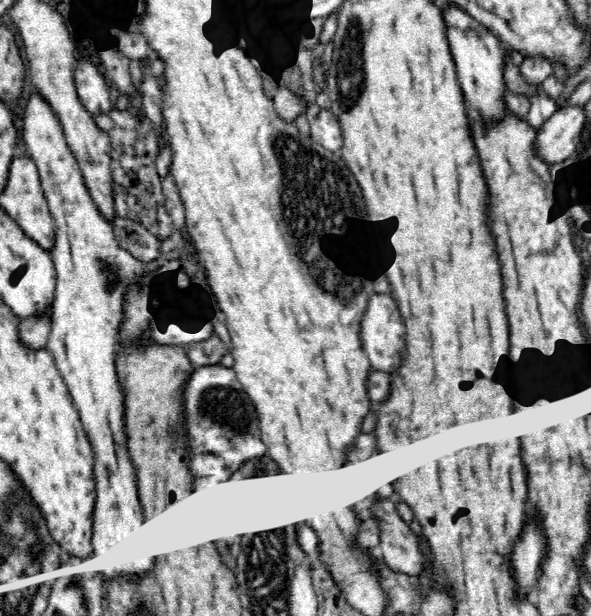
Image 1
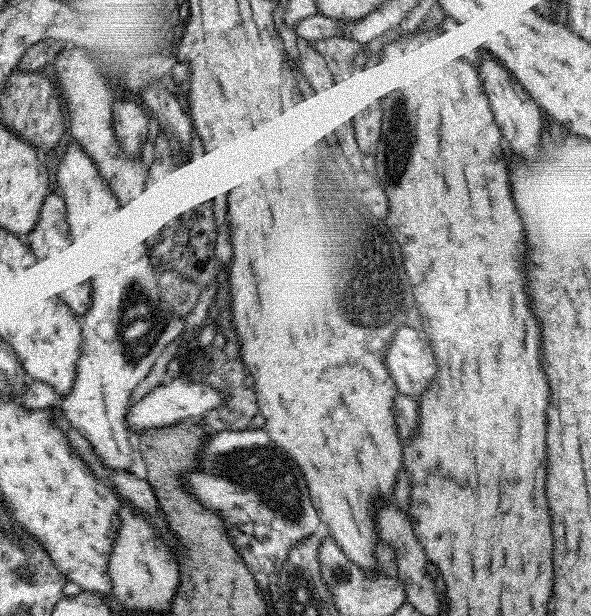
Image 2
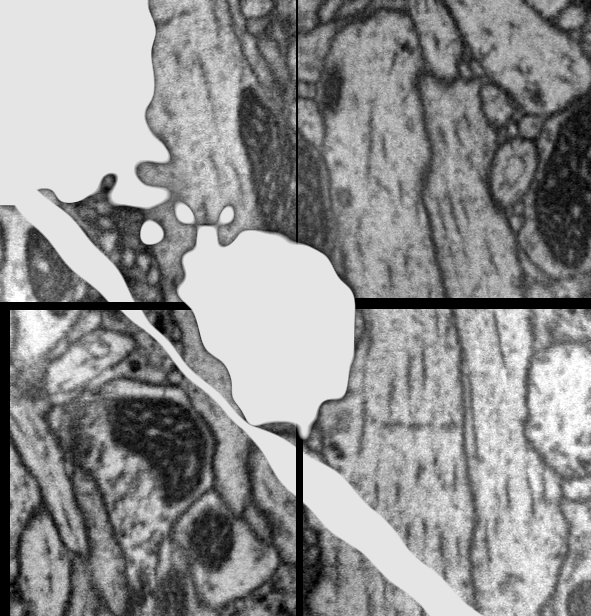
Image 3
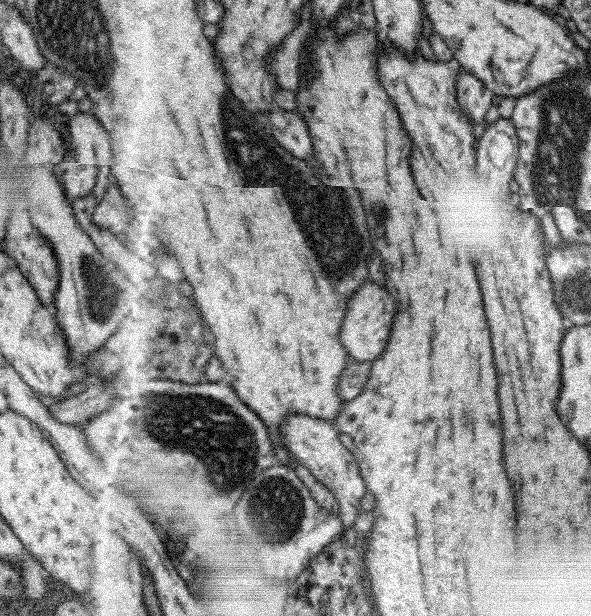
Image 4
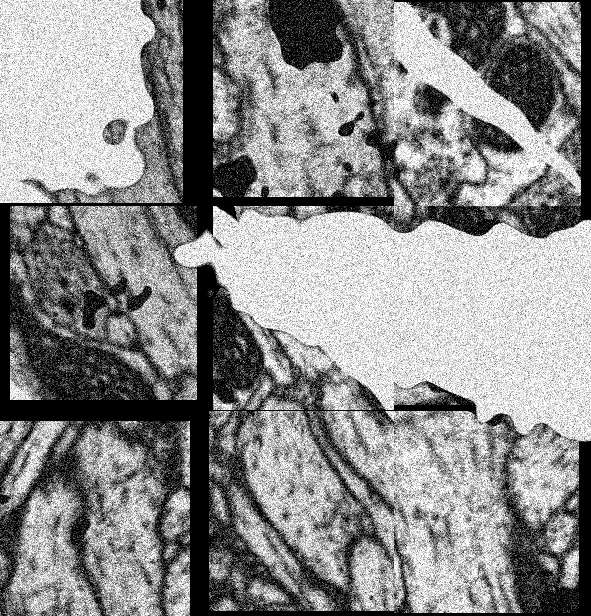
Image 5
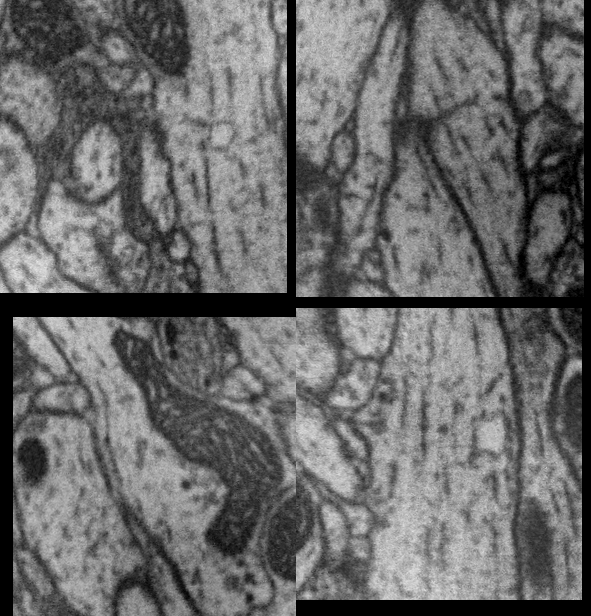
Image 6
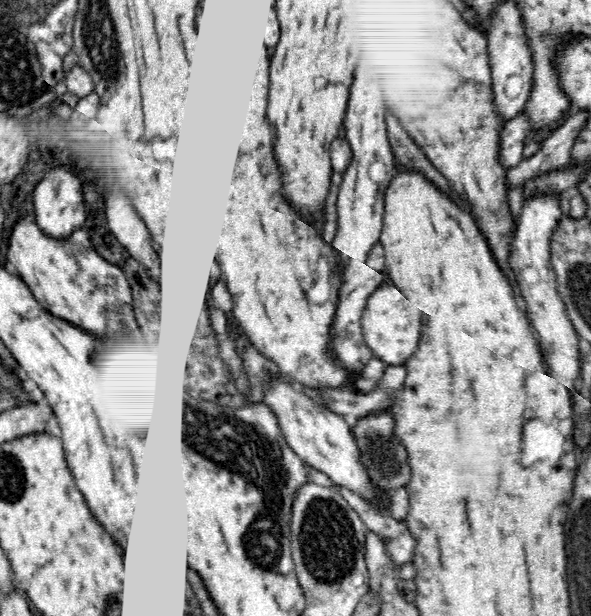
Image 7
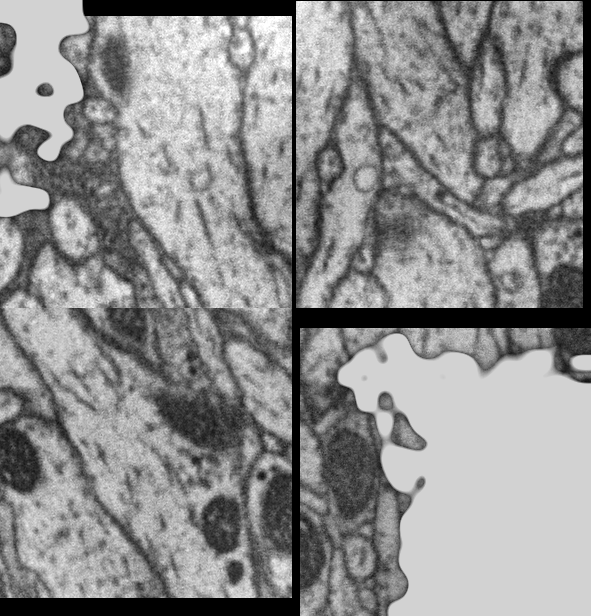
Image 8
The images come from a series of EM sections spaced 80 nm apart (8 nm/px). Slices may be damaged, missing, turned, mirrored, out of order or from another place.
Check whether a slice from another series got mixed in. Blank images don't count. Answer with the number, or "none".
none

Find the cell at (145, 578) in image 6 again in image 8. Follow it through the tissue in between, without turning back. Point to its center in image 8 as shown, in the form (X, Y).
(102, 582)

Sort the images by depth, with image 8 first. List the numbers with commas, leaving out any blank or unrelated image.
8, 7, 6, 5, 4, 3, 2, 1

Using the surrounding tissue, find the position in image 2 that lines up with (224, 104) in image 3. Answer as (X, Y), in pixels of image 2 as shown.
(302, 169)

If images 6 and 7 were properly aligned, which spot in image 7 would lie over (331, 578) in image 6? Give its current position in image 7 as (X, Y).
(383, 602)

